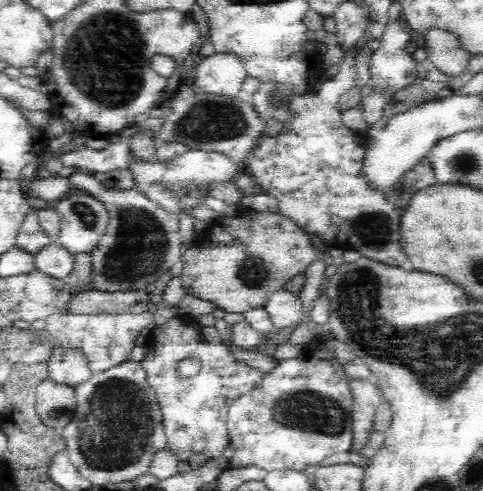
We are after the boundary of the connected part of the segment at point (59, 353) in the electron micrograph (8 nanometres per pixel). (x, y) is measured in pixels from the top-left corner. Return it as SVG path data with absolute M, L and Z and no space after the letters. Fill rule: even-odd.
M53 347L48 358L48 375L57 384L77 387L92 375L88 362L79 351Z

